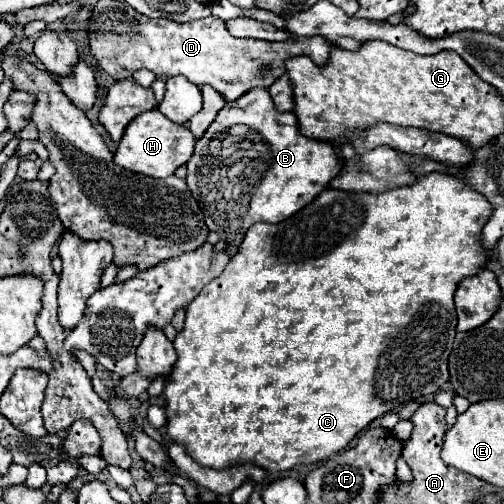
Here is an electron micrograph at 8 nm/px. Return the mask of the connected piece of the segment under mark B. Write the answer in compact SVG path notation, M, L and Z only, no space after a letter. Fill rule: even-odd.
M254 88L240 96L236 102L226 102L226 106L218 112L216 120L204 132L204 136L196 142L194 154L186 166L186 184L194 200L202 208L204 224L210 232L216 232L220 240L226 242L224 252L228 256L234 256L240 250L242 238L252 224L278 224L294 216L300 208L308 206L322 190L330 186L330 182L340 174L344 164L330 142L302 136L294 126L294 114L278 112L272 104L268 90Z

